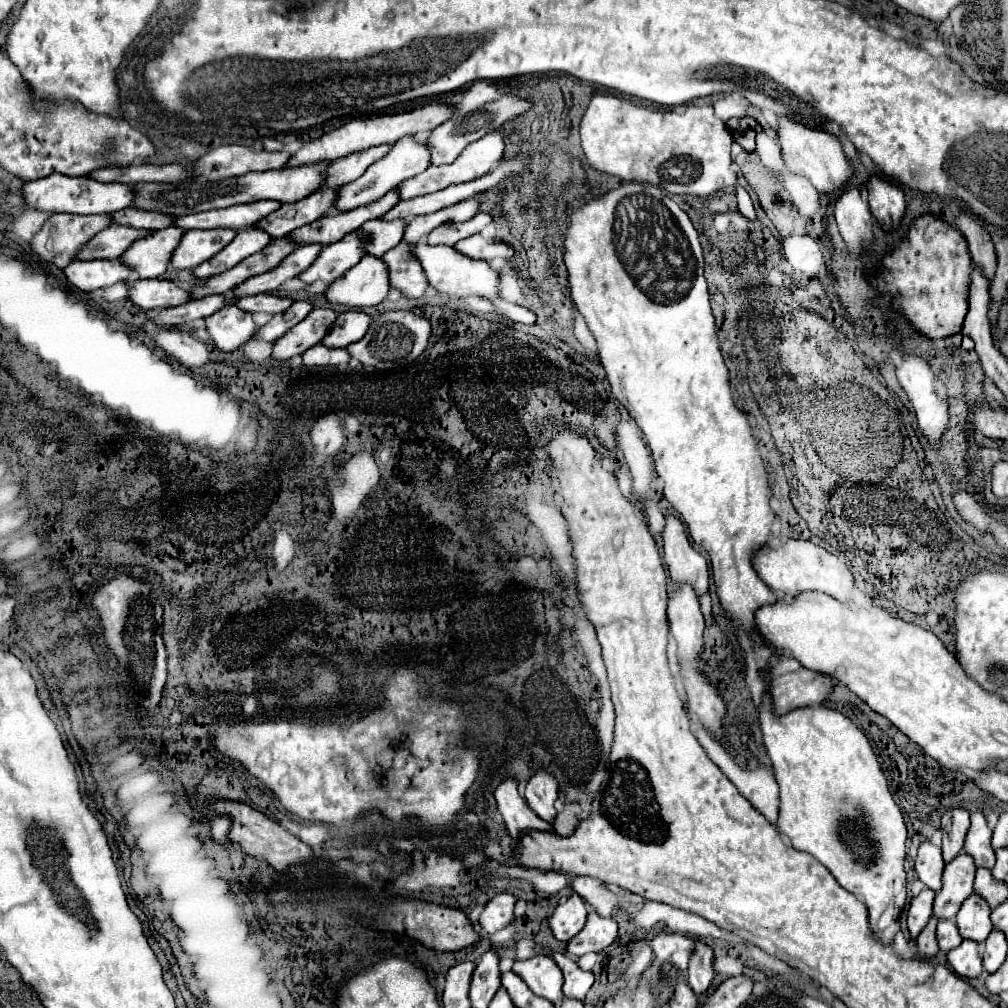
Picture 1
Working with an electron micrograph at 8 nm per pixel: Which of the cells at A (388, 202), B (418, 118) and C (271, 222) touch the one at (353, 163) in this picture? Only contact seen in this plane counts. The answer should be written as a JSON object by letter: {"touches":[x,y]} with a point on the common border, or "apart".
{"A":"apart","B":{"touches":[361,149]},"C":{"touches":[330,185]}}

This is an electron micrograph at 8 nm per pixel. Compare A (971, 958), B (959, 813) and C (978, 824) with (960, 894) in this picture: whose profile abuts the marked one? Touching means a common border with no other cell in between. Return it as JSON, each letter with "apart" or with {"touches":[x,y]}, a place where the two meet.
{"A":"apart","B":{"touches":[953,857]},"C":{"touches":[971,856]}}

